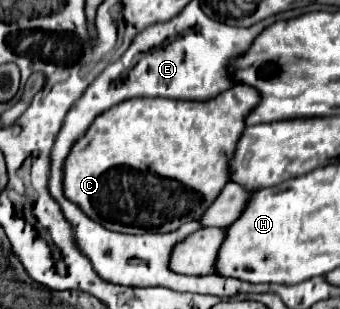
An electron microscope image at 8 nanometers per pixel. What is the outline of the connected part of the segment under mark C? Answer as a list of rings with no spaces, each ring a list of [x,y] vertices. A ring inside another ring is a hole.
[[[237,84],[217,98],[203,102],[183,102],[165,98],[125,100],[91,124],[65,160],[65,196],[105,228],[123,234],[173,232],[189,220],[201,220],[205,208],[213,204],[217,192],[229,182],[229,160],[237,140],[245,130],[245,116],[257,106],[257,88]]]

